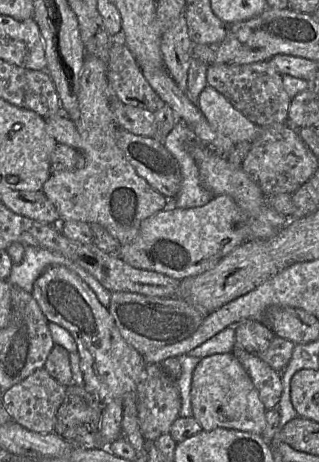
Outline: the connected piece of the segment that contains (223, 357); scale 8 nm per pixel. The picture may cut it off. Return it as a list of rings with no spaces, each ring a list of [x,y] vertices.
[[[232,353],[214,354],[200,359],[191,381],[193,417],[205,431],[235,429],[261,435],[266,427],[266,407],[249,374]]]

